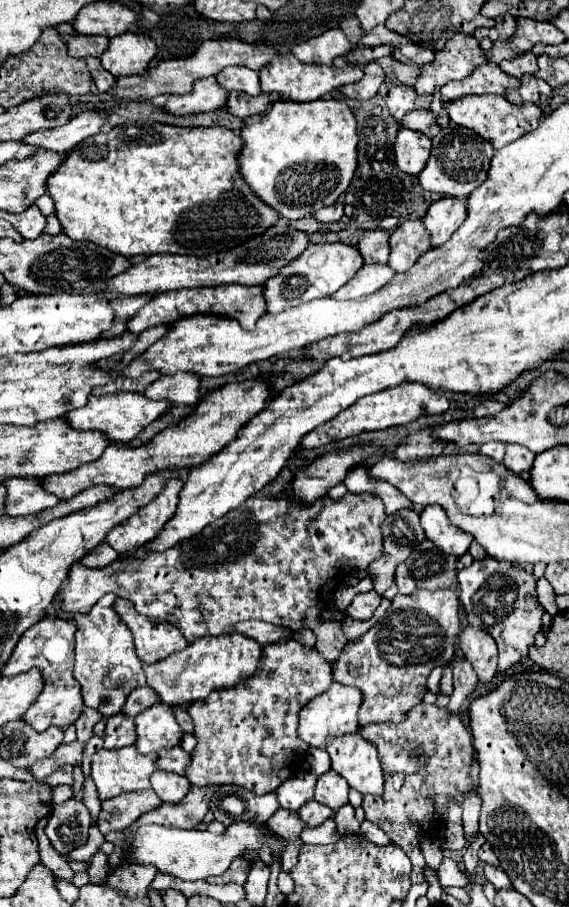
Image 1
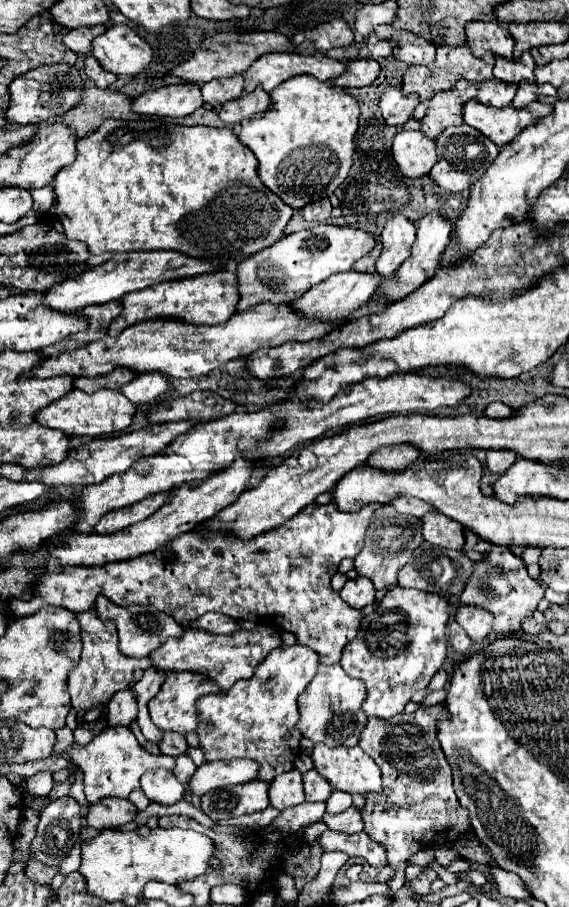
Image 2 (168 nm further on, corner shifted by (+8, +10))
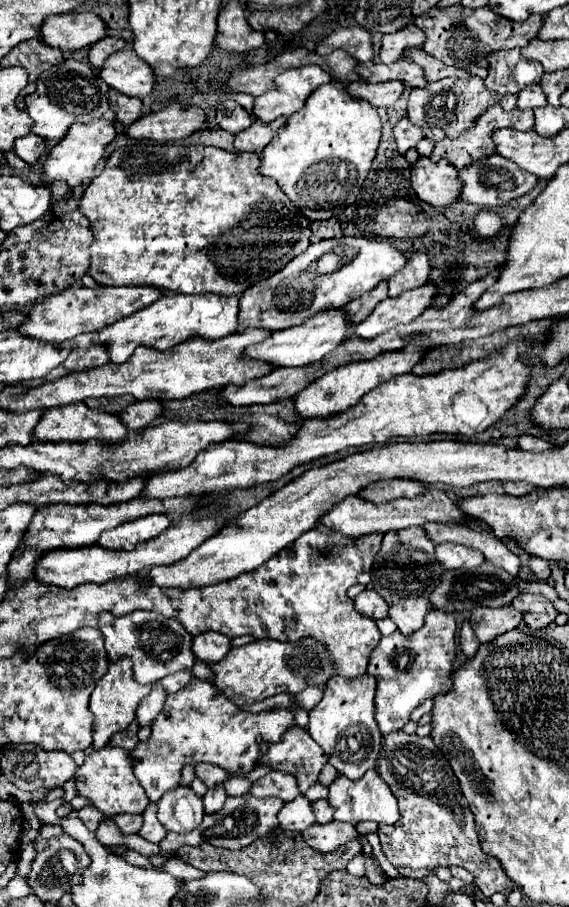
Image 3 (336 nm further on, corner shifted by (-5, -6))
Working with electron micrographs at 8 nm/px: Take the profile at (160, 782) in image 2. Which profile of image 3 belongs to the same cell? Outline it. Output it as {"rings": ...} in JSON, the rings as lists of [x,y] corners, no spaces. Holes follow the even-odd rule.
{"rings":[[[178,786],[172,792],[166,792],[158,802],[158,820],[170,832],[186,834],[200,826],[204,818],[202,798],[194,794],[192,788]]]}

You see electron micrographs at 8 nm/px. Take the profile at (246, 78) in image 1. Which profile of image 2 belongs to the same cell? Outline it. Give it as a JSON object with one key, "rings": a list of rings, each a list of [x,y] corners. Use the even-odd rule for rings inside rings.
{"rings":[[[231,76],[227,80],[223,80],[223,78],[209,80],[207,84],[201,86],[203,100],[207,104],[211,104],[213,108],[219,108],[219,104],[239,98],[243,94],[243,86],[245,86],[245,78],[243,76]]]}

